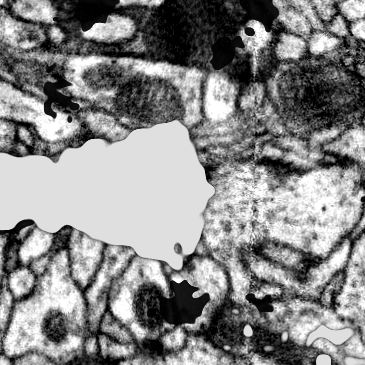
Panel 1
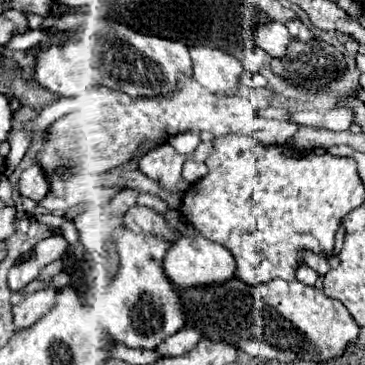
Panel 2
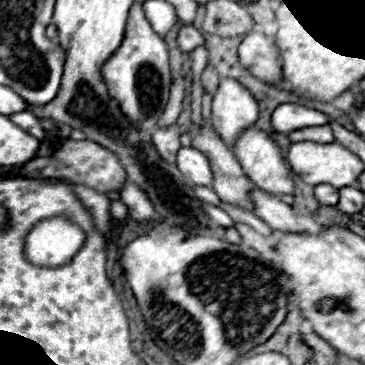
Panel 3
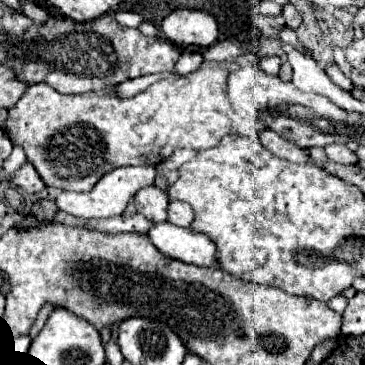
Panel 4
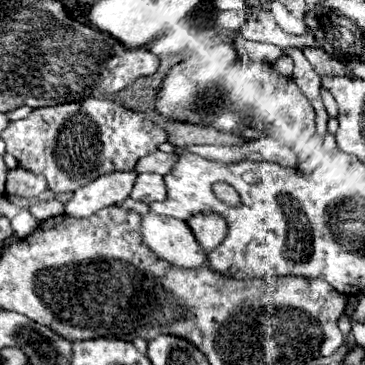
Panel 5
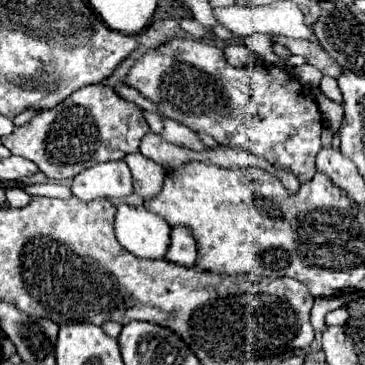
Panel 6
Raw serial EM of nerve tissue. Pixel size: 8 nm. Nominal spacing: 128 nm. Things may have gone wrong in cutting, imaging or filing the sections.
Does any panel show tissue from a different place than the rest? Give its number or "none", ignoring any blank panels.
3

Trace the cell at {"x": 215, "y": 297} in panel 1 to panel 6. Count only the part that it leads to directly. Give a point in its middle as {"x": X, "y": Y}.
{"x": 137, "y": 230}

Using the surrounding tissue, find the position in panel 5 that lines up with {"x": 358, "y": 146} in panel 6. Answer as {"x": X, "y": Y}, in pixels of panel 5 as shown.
{"x": 351, "y": 136}

